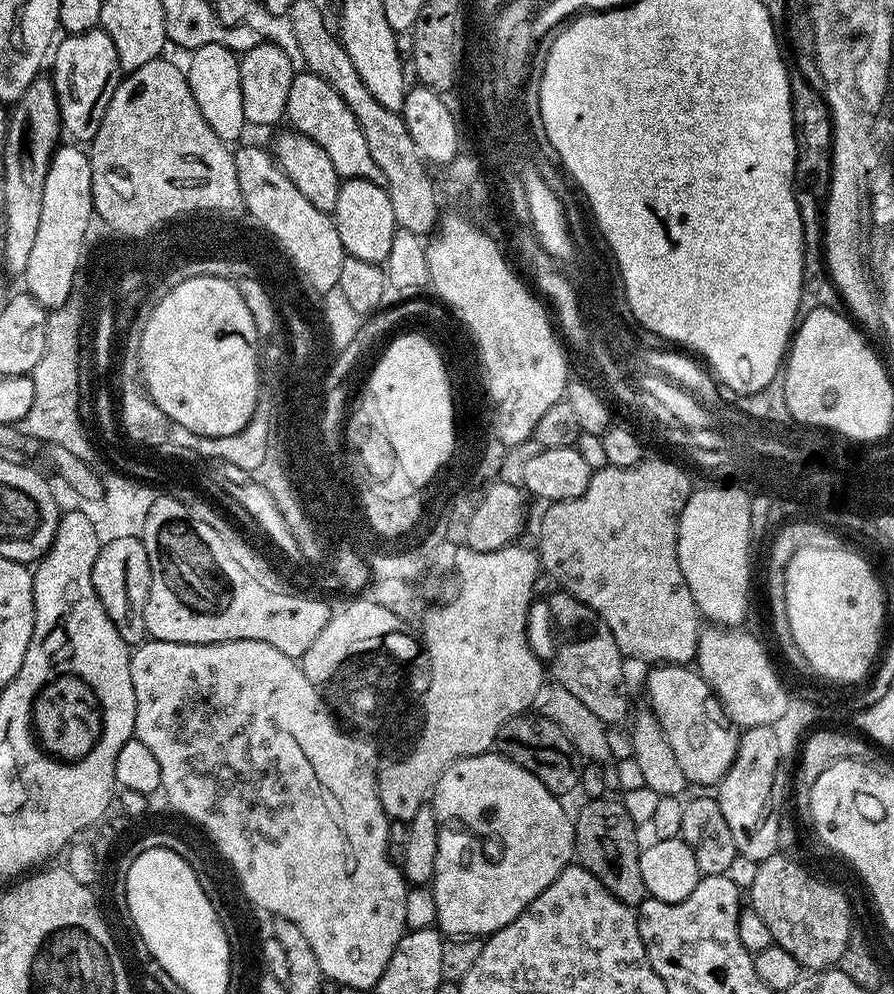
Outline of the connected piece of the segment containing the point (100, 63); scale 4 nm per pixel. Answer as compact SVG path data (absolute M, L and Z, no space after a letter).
M99 26L88 32L73 32L63 38L64 41L61 39L55 45L50 60L52 85L60 107L60 123L63 131L76 139L73 141L91 142L98 134L98 126L102 126L106 106L110 106L110 98L114 98L114 90L118 90L122 79L118 50L114 50L114 42L110 42Z

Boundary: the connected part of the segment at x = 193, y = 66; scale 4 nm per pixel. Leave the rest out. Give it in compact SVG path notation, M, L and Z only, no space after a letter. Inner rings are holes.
M211 44L195 49L191 53L192 61L186 64L188 85L194 94L194 102L198 102L198 110L202 110L202 118L206 118L206 126L218 134L225 142L233 142L246 129L246 121L242 114L242 82L240 81L240 61L237 53L221 44Z

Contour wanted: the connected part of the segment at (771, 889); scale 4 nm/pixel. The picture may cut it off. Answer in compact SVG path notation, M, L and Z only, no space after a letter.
M777 854L758 863L750 907L766 922L772 942L798 958L801 969L828 970L839 965L852 936L852 908L832 884L811 876L791 855Z

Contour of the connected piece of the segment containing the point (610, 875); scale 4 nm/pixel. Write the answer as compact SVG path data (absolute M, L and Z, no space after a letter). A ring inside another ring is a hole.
M601 798L588 800L585 808L581 810L580 817L574 820L576 830L575 859L581 868L590 870L618 902L629 906L639 906L648 896L646 882L642 882L642 866L640 854L642 843L636 837L638 825L631 820L621 801L616 798Z

